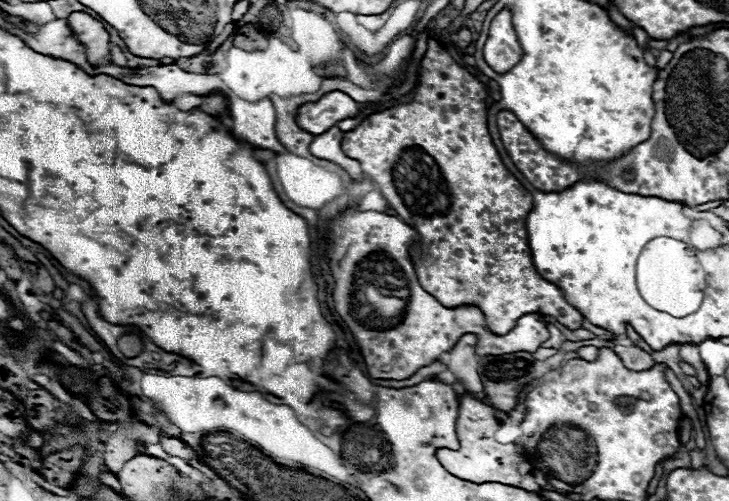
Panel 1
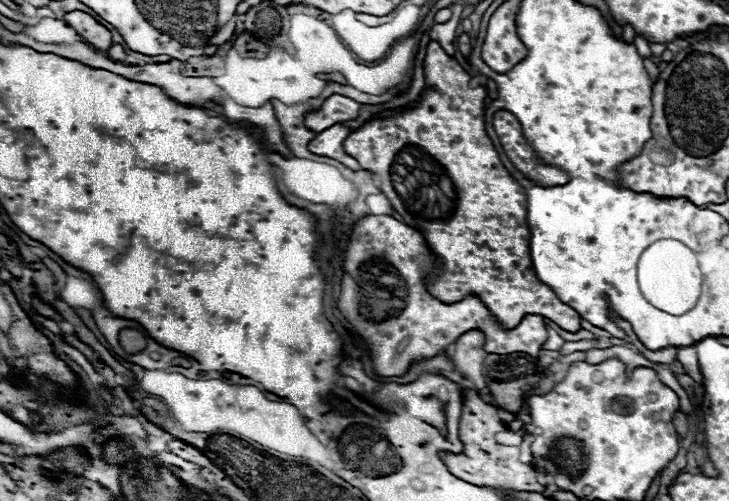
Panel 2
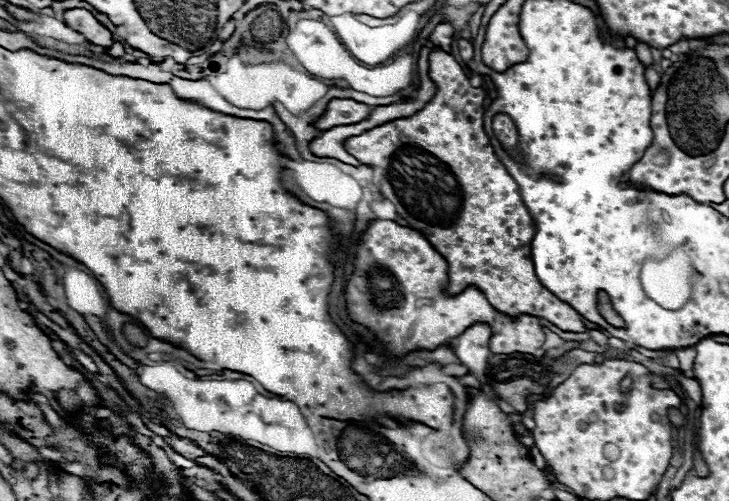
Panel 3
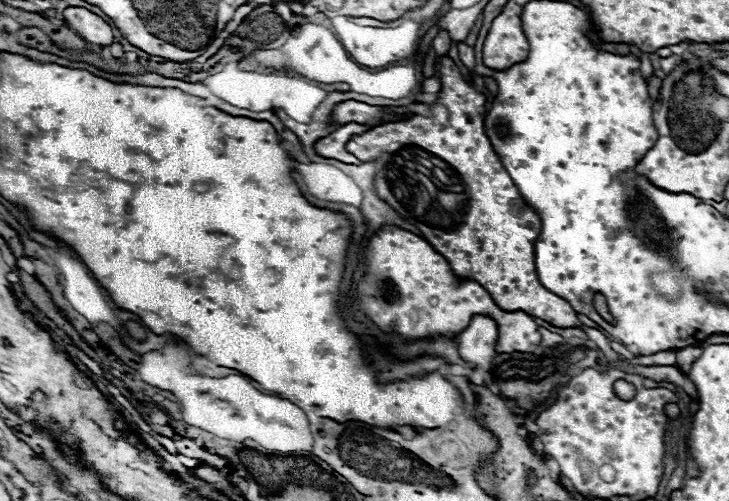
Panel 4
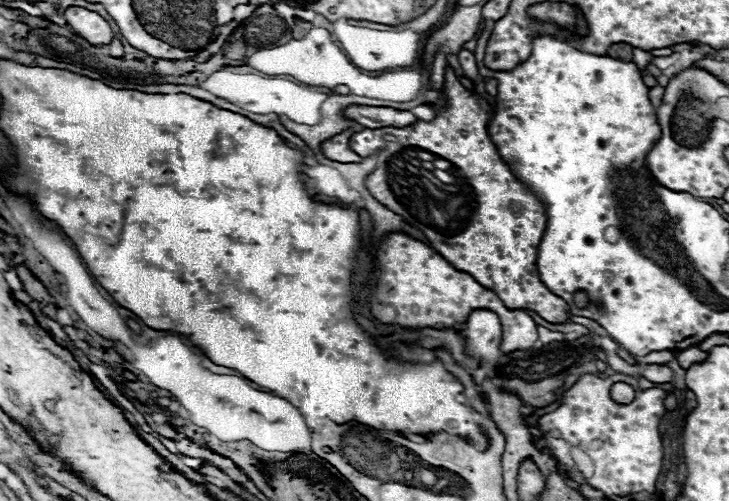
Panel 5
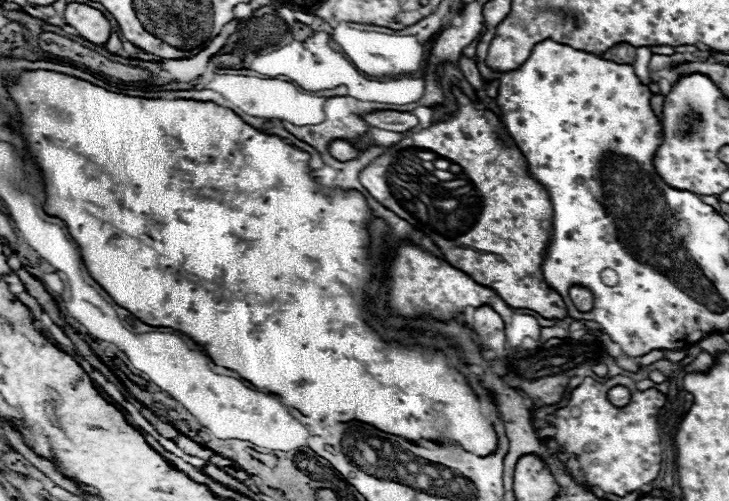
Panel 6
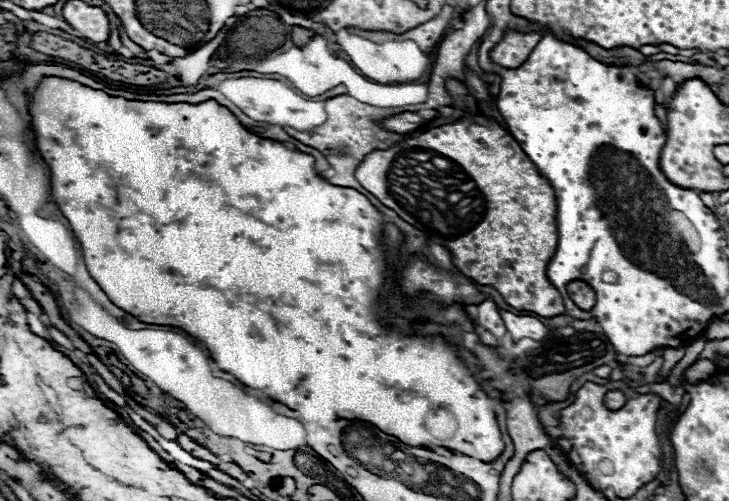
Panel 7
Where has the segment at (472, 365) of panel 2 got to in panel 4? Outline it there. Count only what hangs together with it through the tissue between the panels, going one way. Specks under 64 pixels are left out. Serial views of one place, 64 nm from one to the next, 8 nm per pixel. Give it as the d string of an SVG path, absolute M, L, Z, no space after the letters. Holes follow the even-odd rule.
M474 316L470 326L458 336L458 354L462 360L476 364L476 368L490 364L496 356L494 344L498 338L498 326L488 316Z

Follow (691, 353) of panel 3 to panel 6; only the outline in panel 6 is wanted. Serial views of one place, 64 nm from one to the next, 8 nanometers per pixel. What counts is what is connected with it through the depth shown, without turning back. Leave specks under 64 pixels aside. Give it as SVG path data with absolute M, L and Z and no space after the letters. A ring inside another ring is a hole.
M700 352L690 364L684 366L684 372L700 372L708 370L708 366L712 366L712 356L708 352Z

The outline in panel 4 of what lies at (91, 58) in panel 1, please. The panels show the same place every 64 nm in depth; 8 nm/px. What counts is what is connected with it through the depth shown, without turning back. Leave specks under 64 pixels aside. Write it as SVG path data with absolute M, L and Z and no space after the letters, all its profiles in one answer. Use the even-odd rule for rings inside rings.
M66 8L64 10L64 22L78 32L84 40L98 44L98 46L108 46L114 42L112 28L96 14L92 14L86 8Z

